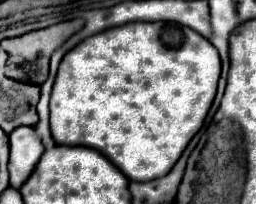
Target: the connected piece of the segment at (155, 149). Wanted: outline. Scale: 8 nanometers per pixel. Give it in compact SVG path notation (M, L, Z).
M128 22L128 24L122 24L122 26L108 28L104 32L98 32L94 36L82 40L70 52L66 52L66 56L62 58L60 68L58 68L58 76L56 76L56 82L54 82L52 98L50 98L50 128L52 128L52 136L54 136L56 144L64 144L64 146L88 146L88 148L94 148L94 150L102 152L130 180L160 178L160 176L168 174L168 170L172 170L172 166L178 162L178 158L182 156L182 152L188 146L188 142L202 128L202 124L206 120L206 114L208 114L211 108L212 100L216 96L218 78L220 78L220 56L216 54L216 48L204 36L196 34L196 30L192 30L188 26L172 24L168 28L168 22Z

